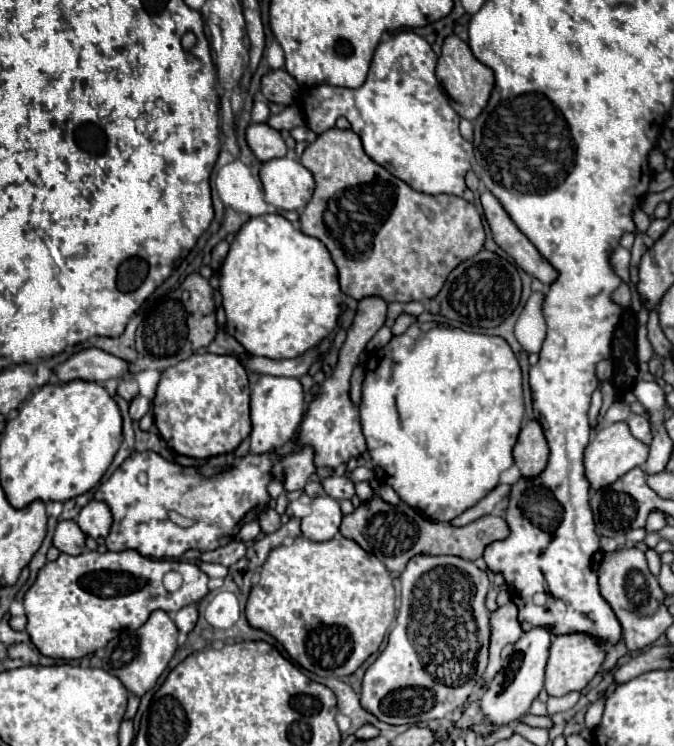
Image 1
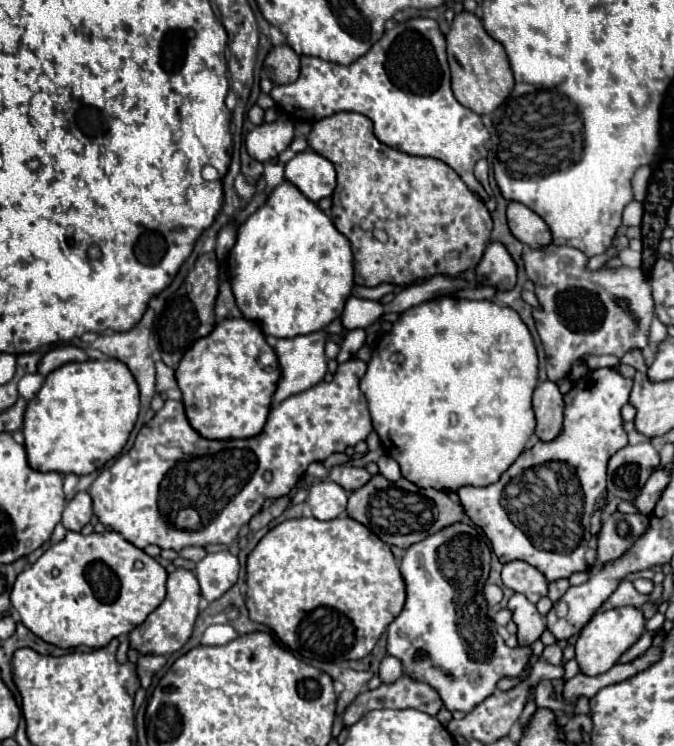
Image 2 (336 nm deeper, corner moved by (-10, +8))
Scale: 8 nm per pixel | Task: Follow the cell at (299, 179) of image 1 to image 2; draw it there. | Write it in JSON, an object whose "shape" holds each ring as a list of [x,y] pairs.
{"shape":[[[313,150],[299,152],[291,162],[287,162],[285,178],[313,202],[329,198],[335,190],[333,164]]]}

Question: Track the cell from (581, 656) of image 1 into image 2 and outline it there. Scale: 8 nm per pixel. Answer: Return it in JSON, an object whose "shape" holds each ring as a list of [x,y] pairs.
{"shape":[[[623,606],[623,608],[597,612],[589,620],[589,624],[581,630],[579,640],[575,644],[575,660],[579,668],[583,670],[583,674],[591,674],[591,676],[607,672],[619,660],[619,656],[639,640],[643,630],[645,630],[645,616],[635,606]]]}

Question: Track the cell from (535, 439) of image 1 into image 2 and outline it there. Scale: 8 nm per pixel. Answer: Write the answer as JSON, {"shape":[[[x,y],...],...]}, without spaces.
{"shape":[[[545,380],[535,388],[533,410],[537,416],[537,438],[551,442],[563,428],[563,394],[555,382]]]}

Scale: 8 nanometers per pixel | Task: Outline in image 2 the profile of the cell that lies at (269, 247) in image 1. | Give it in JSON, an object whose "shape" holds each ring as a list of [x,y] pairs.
{"shape":[[[283,180],[277,188],[273,188],[269,192],[267,202],[241,224],[239,234],[237,234],[237,242],[233,246],[233,262],[235,262],[235,266],[233,266],[229,282],[231,282],[231,288],[233,288],[239,310],[243,312],[243,316],[247,320],[259,320],[261,326],[263,326],[263,332],[271,334],[275,338],[293,338],[295,334],[311,334],[315,330],[323,330],[331,320],[341,316],[345,302],[351,296],[351,288],[353,288],[353,254],[351,254],[349,240],[335,228],[333,220],[315,202],[311,202],[297,186],[293,186],[289,180]]]}

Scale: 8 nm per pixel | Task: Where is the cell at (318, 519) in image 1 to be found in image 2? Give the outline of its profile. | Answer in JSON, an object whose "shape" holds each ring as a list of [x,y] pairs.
{"shape":[[[325,480],[309,488],[307,504],[317,520],[333,520],[345,512],[347,492],[339,484]]]}

